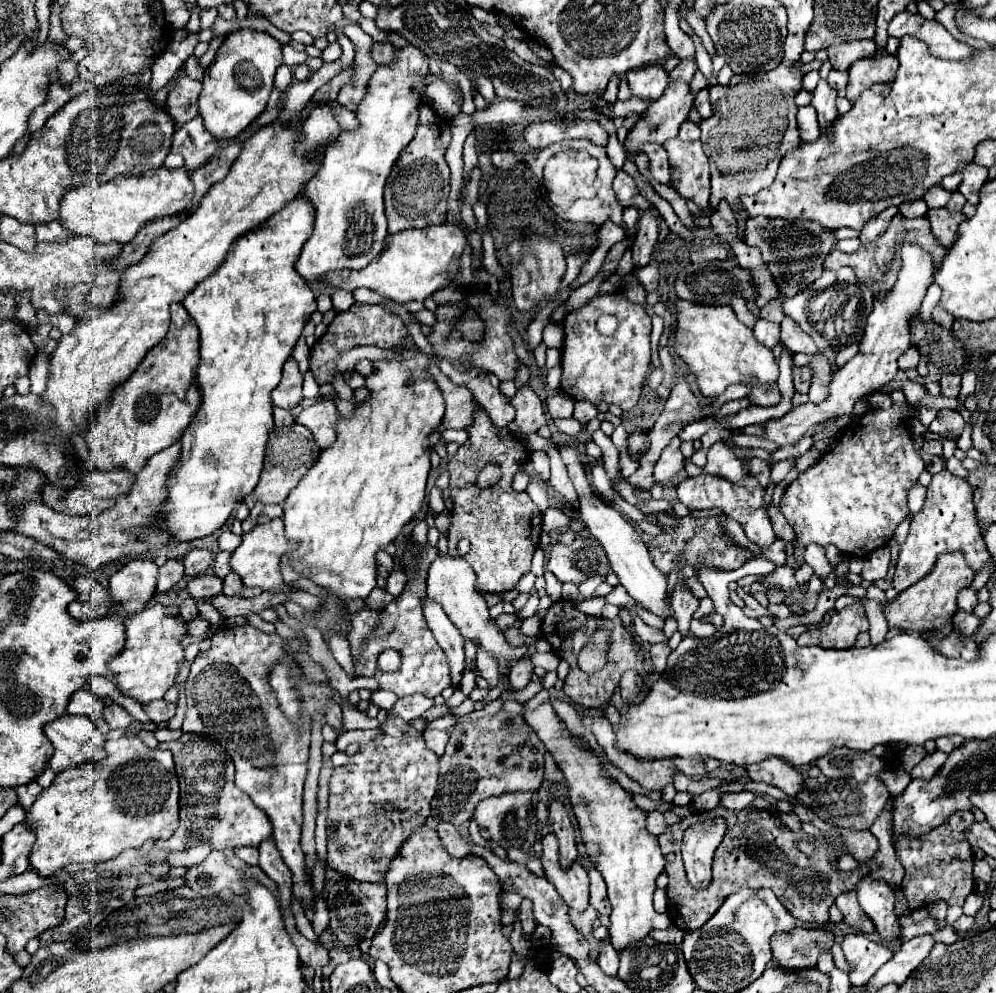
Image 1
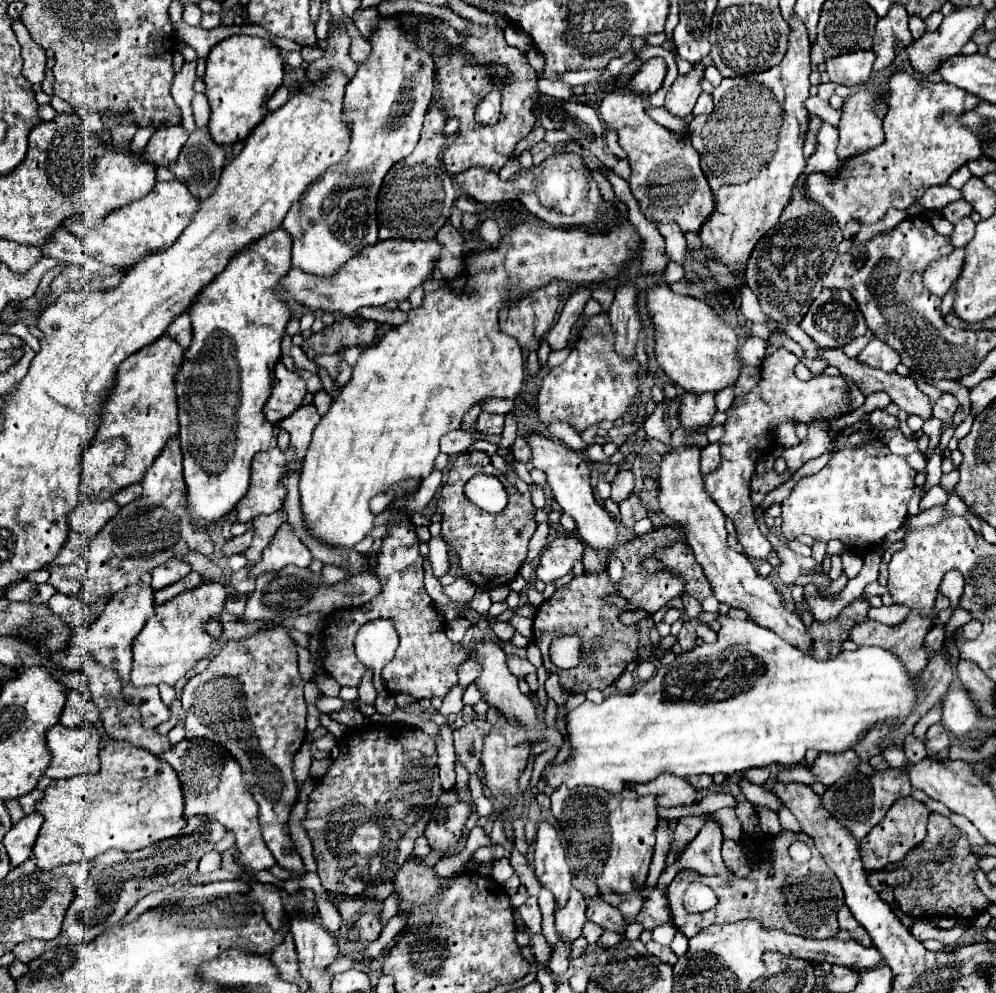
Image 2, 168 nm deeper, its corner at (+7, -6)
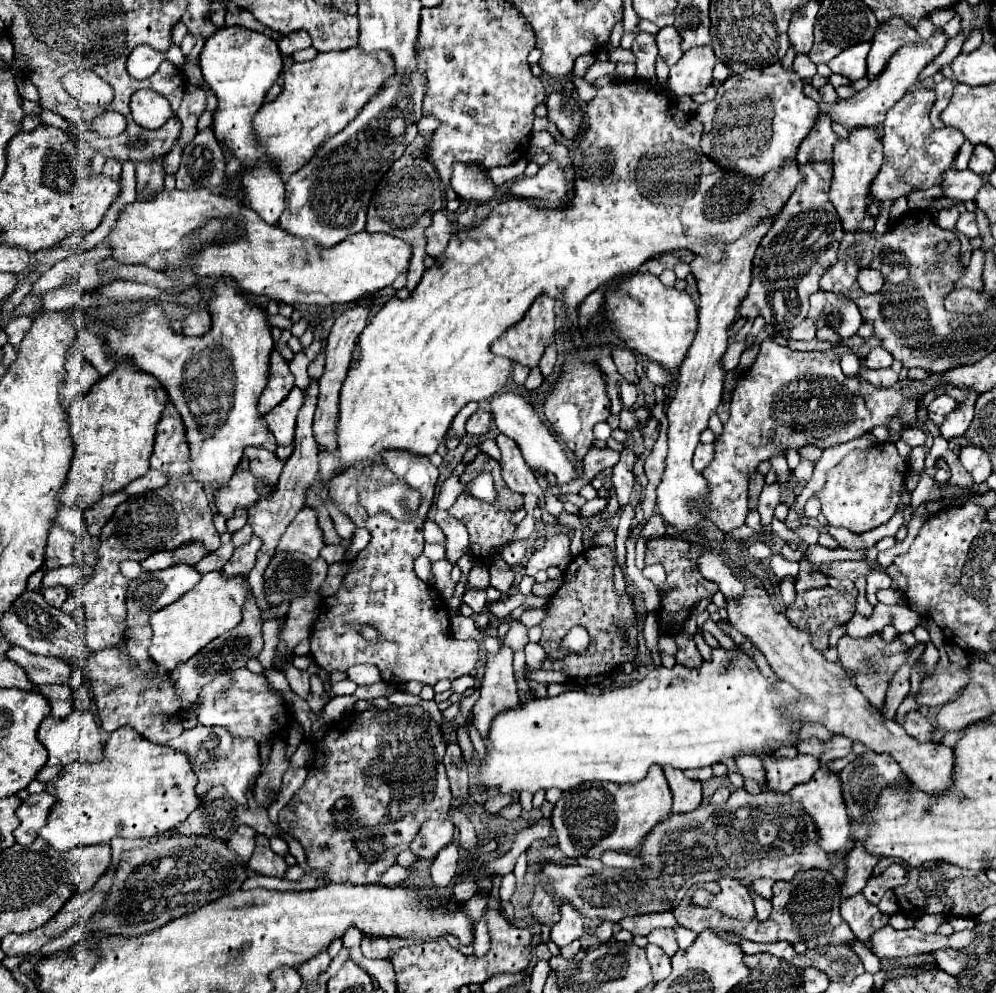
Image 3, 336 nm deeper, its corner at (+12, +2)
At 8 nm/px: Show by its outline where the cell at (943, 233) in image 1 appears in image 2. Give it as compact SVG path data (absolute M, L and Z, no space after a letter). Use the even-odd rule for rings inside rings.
M971 217L959 219L959 221L953 225L953 233L951 233L951 243L953 243L953 247L955 247L955 249L965 247L965 245L971 241L973 231L975 231L975 223L971 221Z

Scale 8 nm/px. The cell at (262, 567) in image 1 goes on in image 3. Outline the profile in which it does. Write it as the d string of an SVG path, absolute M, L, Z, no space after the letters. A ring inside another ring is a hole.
M304 507L296 515L296 519L288 525L286 533L278 543L278 551L286 551L286 553L298 551L312 559L318 557L322 547L324 547L324 537L322 537L322 529L318 527L318 515L310 507Z

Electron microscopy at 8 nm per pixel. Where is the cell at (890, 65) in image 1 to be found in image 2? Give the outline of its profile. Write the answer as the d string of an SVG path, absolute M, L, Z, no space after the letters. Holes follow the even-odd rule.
M861 87L855 95L849 95L845 99L839 121L839 161L845 161L851 155L863 153L883 143L881 117L875 111L875 105L881 99L883 93L869 87Z

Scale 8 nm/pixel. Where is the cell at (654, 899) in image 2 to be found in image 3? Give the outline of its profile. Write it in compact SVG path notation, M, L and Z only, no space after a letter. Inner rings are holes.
M672 911L666 913L650 913L650 915L638 915L638 917L626 917L620 921L620 925L630 931L632 935L648 937L656 929L674 929L676 919Z

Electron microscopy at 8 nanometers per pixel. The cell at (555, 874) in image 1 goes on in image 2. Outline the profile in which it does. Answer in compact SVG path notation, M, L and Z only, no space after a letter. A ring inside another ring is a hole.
M571 889L569 901L565 907L555 907L555 929L565 935L567 941L575 941L581 935L581 927L585 923L585 897L581 891Z

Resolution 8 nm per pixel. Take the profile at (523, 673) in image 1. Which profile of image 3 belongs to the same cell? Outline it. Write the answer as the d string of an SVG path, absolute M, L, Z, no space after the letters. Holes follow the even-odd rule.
M514 621L514 623L510 625L510 629L508 629L506 637L504 637L504 643L506 643L506 645L510 645L514 651L524 649L524 645L528 643L528 629L526 629L522 623Z

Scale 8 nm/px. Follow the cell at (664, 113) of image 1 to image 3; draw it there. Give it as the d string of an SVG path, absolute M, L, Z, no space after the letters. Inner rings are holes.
M710 45L688 49L670 69L666 87L674 95L696 95L712 83L712 69L718 63Z

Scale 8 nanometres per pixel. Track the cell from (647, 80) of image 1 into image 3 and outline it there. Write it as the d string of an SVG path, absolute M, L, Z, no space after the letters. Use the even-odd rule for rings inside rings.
M664 27L658 31L656 35L656 43L658 43L658 53L660 57L672 67L684 53L680 49L680 43L682 43L682 37L678 33L678 29L674 27Z

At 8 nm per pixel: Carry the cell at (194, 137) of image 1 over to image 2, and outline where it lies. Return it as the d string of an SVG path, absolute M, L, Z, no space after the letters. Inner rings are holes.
M201 127L189 135L177 161L169 165L169 171L187 185L193 197L203 199L217 187L223 165L225 151L211 139L207 127Z

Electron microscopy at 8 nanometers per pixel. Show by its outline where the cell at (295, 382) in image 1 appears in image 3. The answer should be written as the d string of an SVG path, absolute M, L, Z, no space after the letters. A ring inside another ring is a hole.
M272 351L270 377L268 377L268 385L266 385L266 389L264 389L264 393L260 395L260 401L258 401L258 413L264 415L270 409L274 409L280 401L286 399L286 395L290 393L292 387L294 387L294 377L288 369L286 359L282 359L280 353Z

